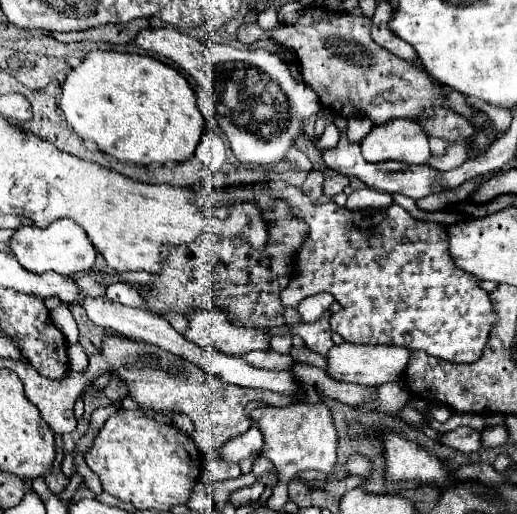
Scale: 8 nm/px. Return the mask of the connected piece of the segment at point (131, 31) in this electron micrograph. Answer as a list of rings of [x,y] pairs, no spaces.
[[[134,20],[126,26],[98,26],[80,32],[50,32],[50,36],[58,42],[78,42],[78,40],[94,40],[94,42],[110,42],[110,44],[126,44],[132,42],[138,30],[146,28],[146,20]]]

